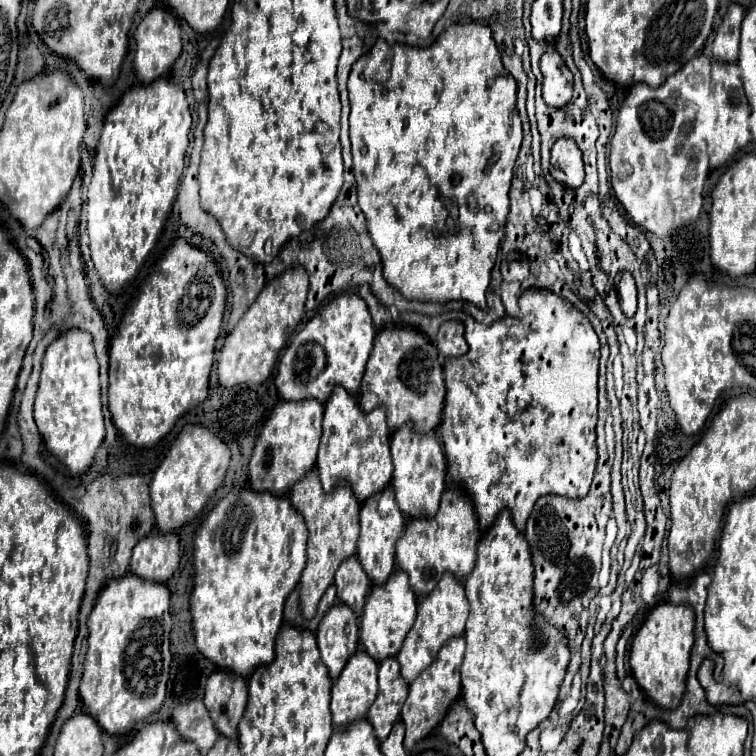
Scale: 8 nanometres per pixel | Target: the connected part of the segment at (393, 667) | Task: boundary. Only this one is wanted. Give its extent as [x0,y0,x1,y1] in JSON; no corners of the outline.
[368,658,408,742]

